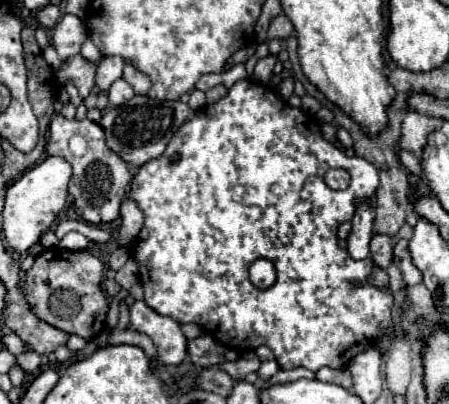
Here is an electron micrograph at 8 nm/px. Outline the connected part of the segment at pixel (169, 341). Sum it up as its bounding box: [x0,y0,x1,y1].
[129,300,187,367]

